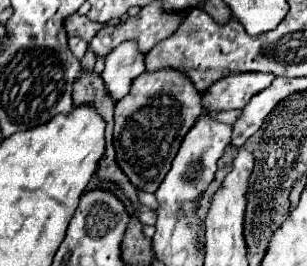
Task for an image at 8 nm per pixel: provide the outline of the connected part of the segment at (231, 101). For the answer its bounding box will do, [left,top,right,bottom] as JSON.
[203,72,273,110]

